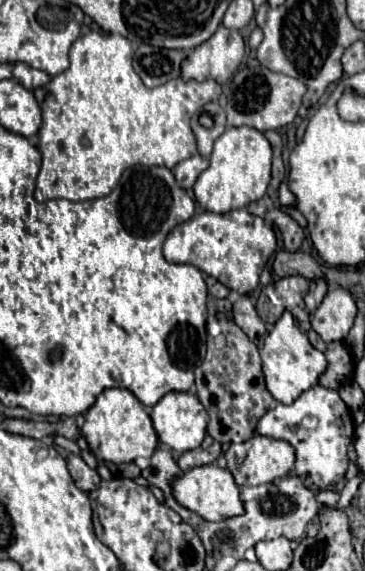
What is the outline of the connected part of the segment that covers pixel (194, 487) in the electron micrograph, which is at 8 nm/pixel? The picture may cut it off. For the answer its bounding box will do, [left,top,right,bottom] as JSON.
[173,465,245,521]

